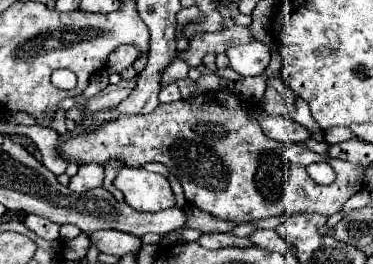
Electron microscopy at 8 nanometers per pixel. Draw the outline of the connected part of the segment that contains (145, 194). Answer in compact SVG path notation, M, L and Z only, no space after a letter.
M120 167L114 187L124 193L124 201L136 211L162 211L174 205L168 179L146 169Z

